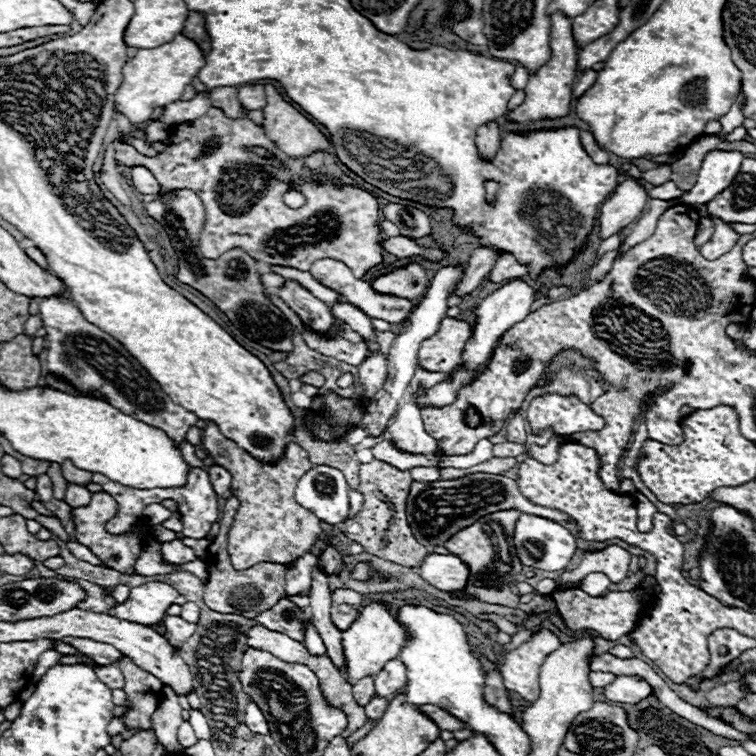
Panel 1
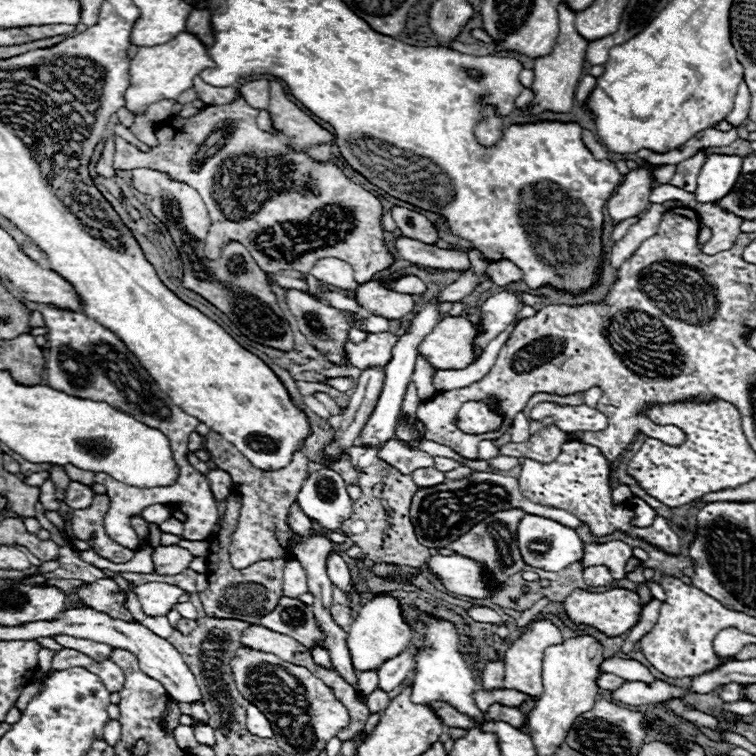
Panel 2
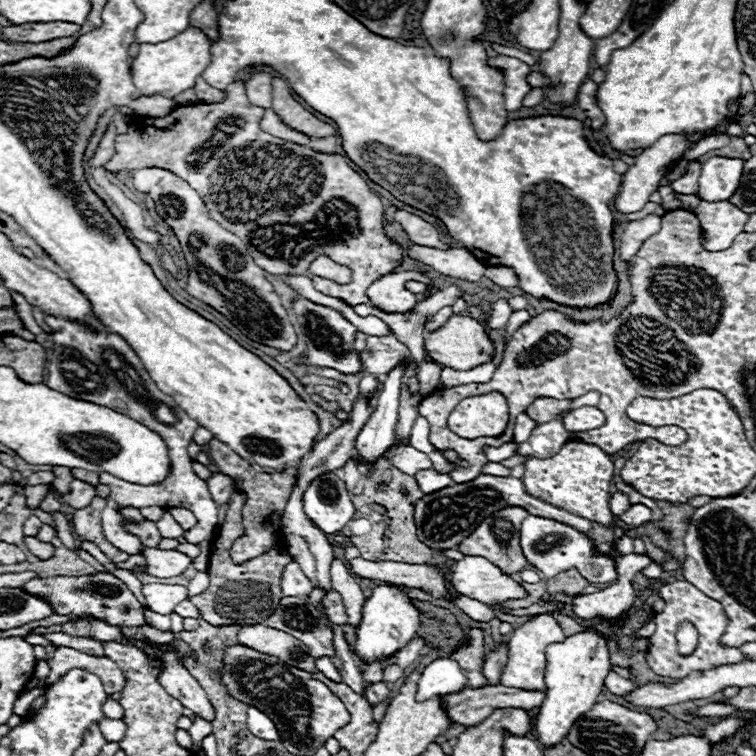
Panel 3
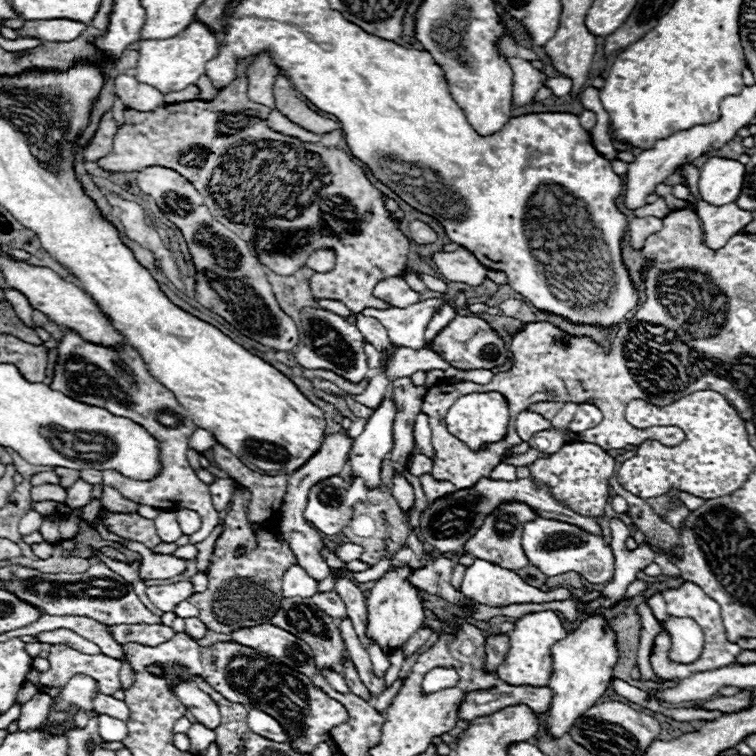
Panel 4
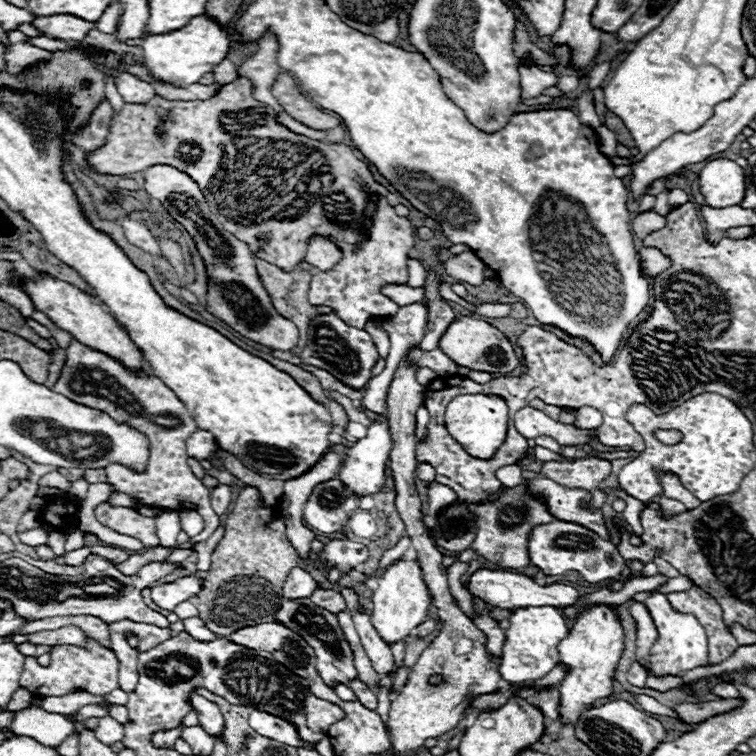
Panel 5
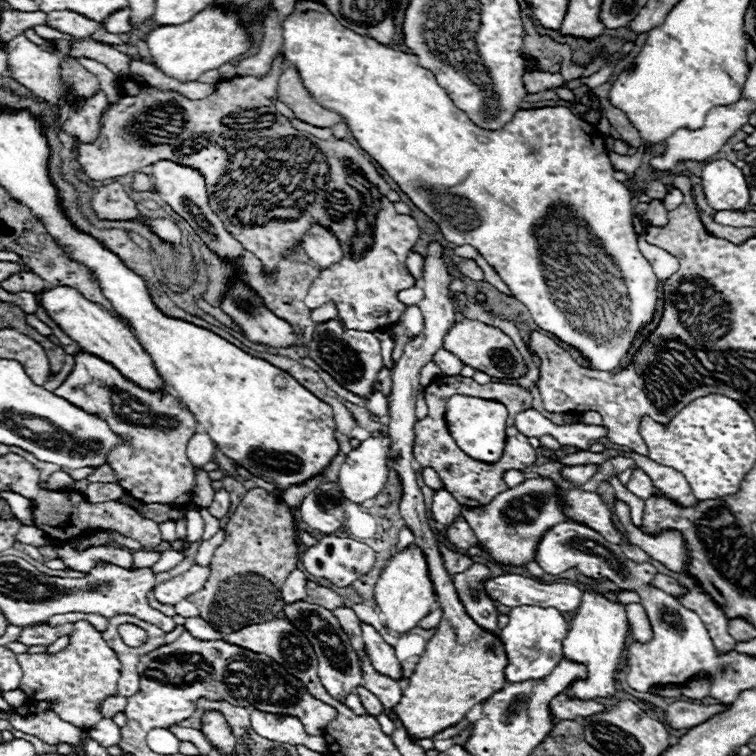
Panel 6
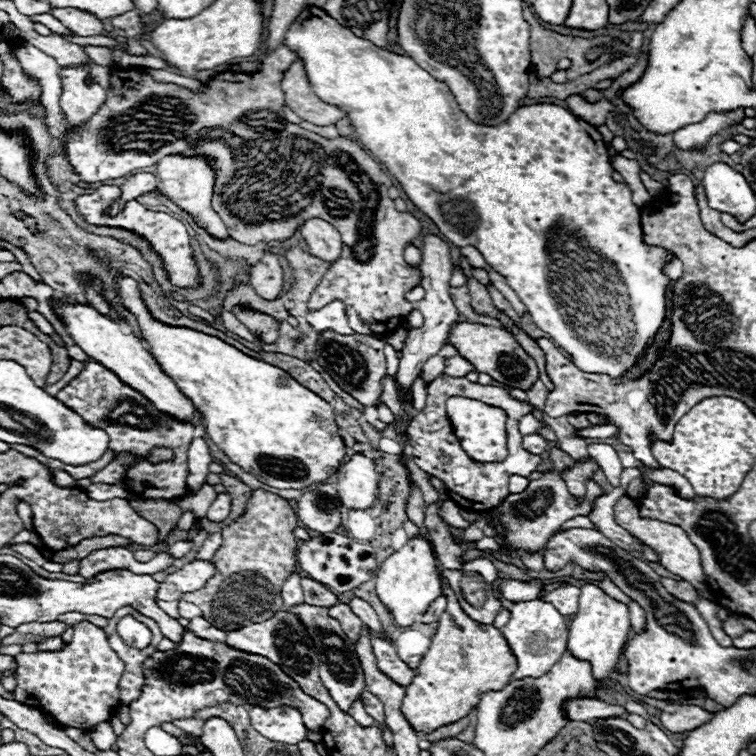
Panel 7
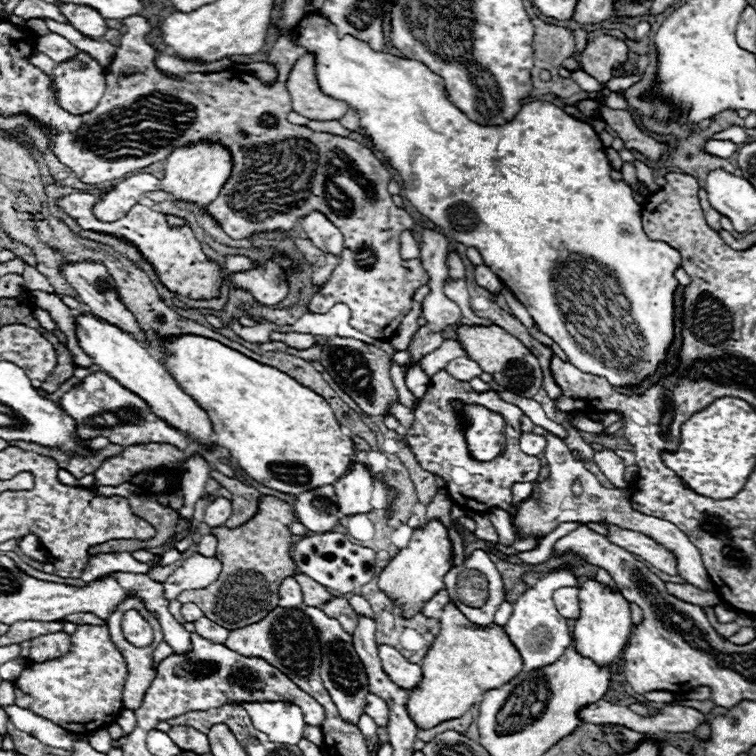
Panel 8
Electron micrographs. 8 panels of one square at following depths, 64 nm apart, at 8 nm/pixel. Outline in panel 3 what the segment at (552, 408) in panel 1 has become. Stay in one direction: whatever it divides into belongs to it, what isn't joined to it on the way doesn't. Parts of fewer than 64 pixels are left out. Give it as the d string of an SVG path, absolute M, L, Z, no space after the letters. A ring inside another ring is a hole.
M582 406L564 414L562 424L568 432L586 432L600 428L605 422L605 416L600 410L592 406Z

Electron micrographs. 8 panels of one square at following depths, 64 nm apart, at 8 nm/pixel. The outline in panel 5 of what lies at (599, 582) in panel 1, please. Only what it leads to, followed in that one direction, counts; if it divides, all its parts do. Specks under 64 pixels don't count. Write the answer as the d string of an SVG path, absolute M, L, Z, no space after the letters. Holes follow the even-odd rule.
M564 520L534 526L528 538L528 554L532 564L538 566L546 576L558 576L568 570L576 570L584 580L598 584L618 578L620 572L628 572L622 556L618 554L618 548L612 542L602 540L598 534L582 528L580 524L570 524Z

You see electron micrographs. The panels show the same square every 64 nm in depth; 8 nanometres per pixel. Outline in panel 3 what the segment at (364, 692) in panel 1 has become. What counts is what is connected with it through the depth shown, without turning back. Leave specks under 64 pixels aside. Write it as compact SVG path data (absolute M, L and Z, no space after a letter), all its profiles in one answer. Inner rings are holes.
M374 662L374 664L370 664L364 672L362 672L362 678L364 678L364 682L368 682L368 684L374 684L374 682L380 682L382 680L382 662Z

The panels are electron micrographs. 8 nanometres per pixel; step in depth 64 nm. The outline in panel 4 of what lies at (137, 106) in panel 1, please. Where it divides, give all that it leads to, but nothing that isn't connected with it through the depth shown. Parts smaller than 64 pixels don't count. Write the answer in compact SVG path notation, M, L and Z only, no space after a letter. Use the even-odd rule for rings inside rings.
M192 22L190 28L168 40L140 42L140 58L134 68L136 80L160 90L162 94L178 92L184 90L186 86L196 84L196 80L204 74L206 62L212 60L216 54L218 54L218 38L204 24Z

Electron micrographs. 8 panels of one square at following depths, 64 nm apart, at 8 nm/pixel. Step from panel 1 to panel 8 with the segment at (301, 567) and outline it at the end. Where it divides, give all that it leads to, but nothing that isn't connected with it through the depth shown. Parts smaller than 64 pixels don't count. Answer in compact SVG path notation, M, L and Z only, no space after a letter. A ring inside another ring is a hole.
M294 576L286 578L282 582L282 588L280 588L280 606L282 608L296 608L302 604L302 590L300 590L300 584L294 580Z

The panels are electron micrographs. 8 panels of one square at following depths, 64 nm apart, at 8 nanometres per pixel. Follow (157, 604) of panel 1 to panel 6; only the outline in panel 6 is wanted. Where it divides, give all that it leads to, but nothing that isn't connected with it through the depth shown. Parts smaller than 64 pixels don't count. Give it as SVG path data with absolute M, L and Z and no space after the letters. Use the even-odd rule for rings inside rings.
M196 564L188 572L176 576L172 580L166 580L162 584L156 584L154 586L154 596L156 596L158 602L174 606L174 604L186 600L190 594L202 590L208 576L210 576L210 570Z

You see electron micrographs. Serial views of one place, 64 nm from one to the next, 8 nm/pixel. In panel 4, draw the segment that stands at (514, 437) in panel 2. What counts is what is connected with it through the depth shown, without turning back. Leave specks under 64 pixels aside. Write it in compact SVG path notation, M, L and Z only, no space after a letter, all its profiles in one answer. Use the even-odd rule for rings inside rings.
M524 410L516 416L516 432L522 442L528 442L536 432L550 428L550 422L544 420L540 414L534 414L530 410Z

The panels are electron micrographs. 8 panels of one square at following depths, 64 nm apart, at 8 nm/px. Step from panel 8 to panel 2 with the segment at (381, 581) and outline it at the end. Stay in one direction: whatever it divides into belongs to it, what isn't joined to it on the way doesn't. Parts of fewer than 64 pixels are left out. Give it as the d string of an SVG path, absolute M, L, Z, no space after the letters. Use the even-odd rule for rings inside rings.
M376 596L374 600L366 602L360 608L358 618L350 624L346 634L348 634L346 644L348 644L350 656L352 656L352 666L356 672L378 670L386 660L404 652L410 646L410 638L412 638L412 630L402 620L398 600L392 596Z

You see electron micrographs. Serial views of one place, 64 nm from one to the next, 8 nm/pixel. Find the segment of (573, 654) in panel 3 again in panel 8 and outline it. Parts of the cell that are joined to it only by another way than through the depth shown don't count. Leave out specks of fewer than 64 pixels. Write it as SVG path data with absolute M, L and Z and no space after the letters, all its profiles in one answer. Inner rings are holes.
M586 580L580 586L580 616L576 618L574 630L572 630L572 642L578 654L584 658L590 658L600 668L612 666L612 662L620 656L624 650L630 634L632 634L632 620L630 620L630 604L624 600L622 594L610 592L606 586L602 586L596 580Z

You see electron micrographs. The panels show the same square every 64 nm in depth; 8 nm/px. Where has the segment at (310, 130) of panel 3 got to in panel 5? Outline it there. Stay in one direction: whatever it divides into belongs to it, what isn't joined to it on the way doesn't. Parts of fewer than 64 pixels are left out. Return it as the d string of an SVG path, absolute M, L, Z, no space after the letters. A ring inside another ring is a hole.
M288 72L278 74L276 84L272 88L272 94L288 116L302 122L308 128L330 130L330 128L336 128L336 126L342 124L340 118L328 116L328 114L320 112L318 108L314 108L314 104L300 92L296 80Z

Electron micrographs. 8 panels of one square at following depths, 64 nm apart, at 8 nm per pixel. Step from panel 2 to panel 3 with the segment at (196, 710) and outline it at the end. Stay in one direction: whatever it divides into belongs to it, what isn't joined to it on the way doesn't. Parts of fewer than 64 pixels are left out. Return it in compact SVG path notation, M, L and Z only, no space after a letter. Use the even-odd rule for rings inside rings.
M195 716L192 726L189 730L194 746L192 747L193 751L199 751L202 749L202 740L208 735L211 734L212 725L205 719Z

